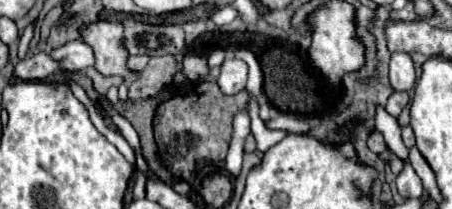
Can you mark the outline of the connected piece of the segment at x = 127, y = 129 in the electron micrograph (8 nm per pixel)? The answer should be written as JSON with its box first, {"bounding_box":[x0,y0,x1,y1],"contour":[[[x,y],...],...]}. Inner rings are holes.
{"bounding_box":[111,113,141,153],"contour":[[[118,113],[111,116],[111,120],[118,127],[120,133],[129,143],[129,145],[136,151],[141,153],[140,140],[137,132],[130,122]]]}

